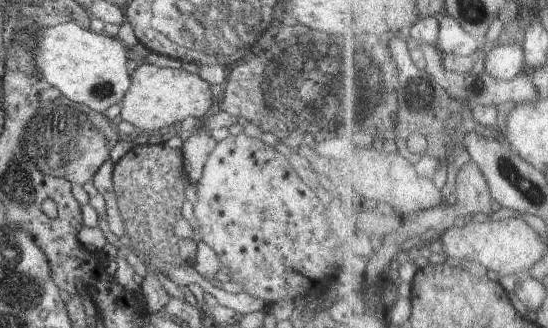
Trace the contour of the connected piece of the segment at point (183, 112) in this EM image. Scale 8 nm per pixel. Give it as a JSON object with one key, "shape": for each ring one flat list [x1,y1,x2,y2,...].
{"shape":[[145,63,132,72,130,81,132,85,120,101,119,120,132,123,138,132,144,134,159,131,189,117,201,119,202,122,217,101,210,90,210,84,198,74,189,73,182,68,160,68]]}

